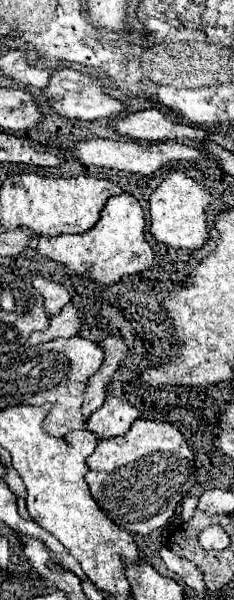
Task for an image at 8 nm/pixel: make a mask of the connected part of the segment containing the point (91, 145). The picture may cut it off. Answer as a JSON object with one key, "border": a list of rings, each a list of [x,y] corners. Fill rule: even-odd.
{"border":[[[83,140],[73,146],[73,156],[85,164],[85,166],[97,166],[97,168],[129,168],[125,172],[131,174],[143,174],[149,176],[161,166],[173,160],[199,160],[203,154],[191,146],[179,144],[179,142],[135,142],[135,140]]]}

